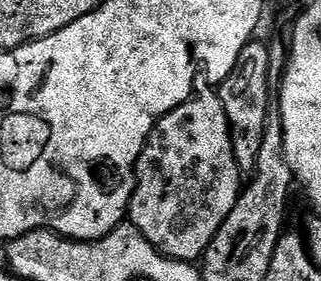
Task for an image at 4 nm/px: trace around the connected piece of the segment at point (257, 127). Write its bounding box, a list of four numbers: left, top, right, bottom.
[217,40,271,168]

